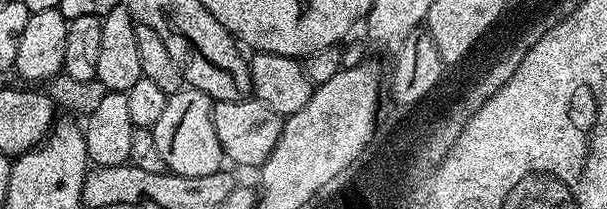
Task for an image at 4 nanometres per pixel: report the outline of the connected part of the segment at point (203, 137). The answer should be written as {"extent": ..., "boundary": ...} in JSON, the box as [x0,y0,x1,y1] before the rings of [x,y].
{"extent":[152,86,224,178],"boundary":[[[183,86],[176,94],[166,97],[164,111],[160,113],[160,119],[154,123],[152,131],[156,150],[160,150],[160,158],[174,175],[204,178],[223,167],[224,153],[220,146],[220,138],[216,138],[216,126],[212,126],[214,105],[215,101],[211,100],[208,94],[204,94],[204,90],[196,90],[189,86]]]}

